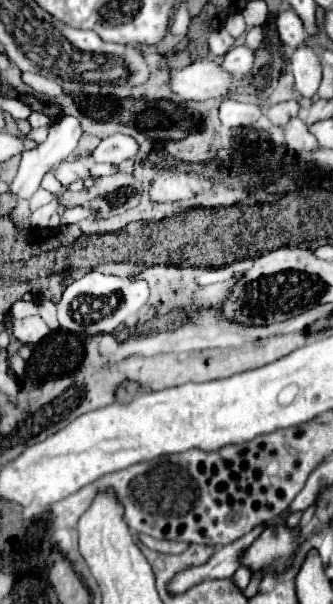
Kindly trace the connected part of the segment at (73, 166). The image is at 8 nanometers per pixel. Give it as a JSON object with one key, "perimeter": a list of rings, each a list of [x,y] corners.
{"perimeter":[[[73,160],[73,162],[61,162],[57,168],[55,168],[55,176],[57,176],[57,180],[61,182],[61,184],[65,184],[65,186],[69,186],[69,184],[73,184],[75,180],[89,180],[91,178],[91,172],[89,172],[89,168],[83,164],[83,162],[79,162],[79,160]]]}

